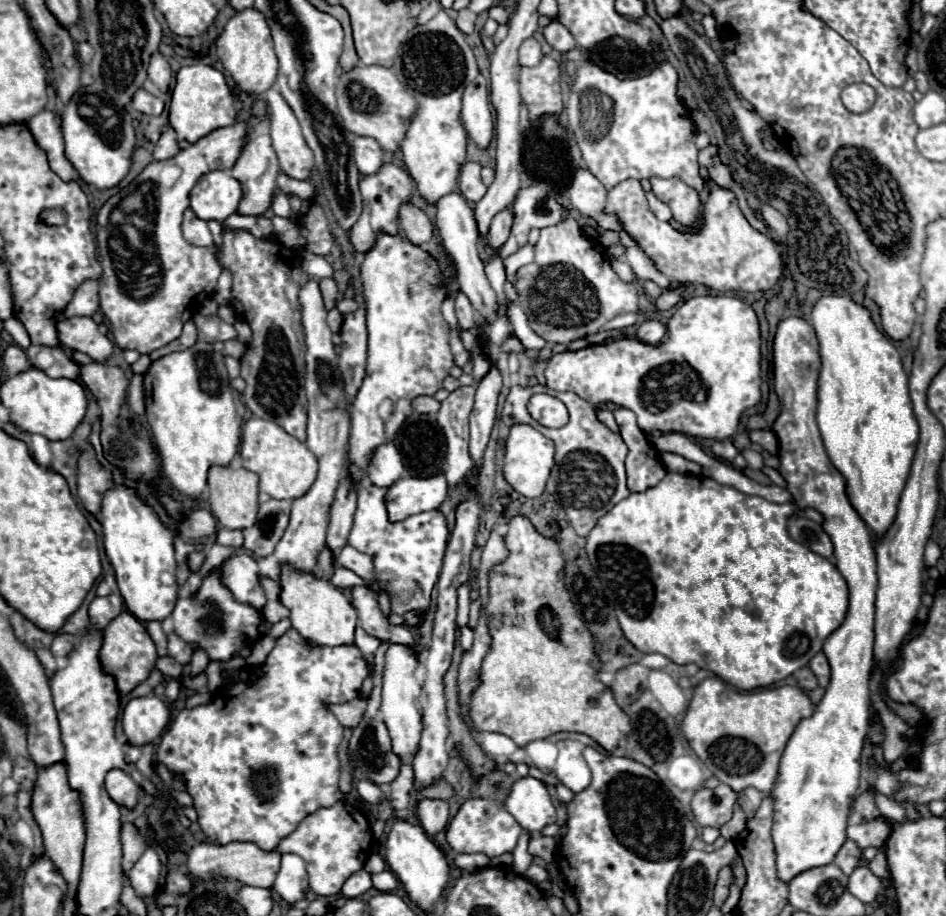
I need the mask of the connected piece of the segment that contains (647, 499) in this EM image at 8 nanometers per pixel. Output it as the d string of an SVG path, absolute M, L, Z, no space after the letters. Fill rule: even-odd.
M666 474L666 478L658 486L648 488L640 494L630 494L626 500L618 502L608 514L604 514L586 538L586 554L604 586L604 594L610 606L618 616L622 632L640 652L658 652L676 664L696 664L698 668L714 672L724 682L740 690L764 688L804 668L810 658L822 650L822 642L842 624L848 610L848 586L836 566L830 564L824 556L790 538L788 518L794 514L794 510L794 504L774 504L760 496L748 496L740 490L734 490L732 486L722 486L706 476Z

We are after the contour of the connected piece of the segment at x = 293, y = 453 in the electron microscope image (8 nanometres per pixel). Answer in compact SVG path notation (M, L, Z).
M250 418L244 424L240 456L242 456L244 468L260 476L260 492L266 492L276 500L300 498L302 494L306 494L306 490L310 490L318 472L318 462L314 454L310 454L310 450L298 438L290 436L276 422L262 420L262 418Z

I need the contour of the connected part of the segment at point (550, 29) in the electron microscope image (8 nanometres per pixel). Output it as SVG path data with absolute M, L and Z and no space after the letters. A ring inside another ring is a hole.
M552 20L546 28L544 28L544 38L546 38L546 42L552 46L552 48L556 48L556 50L560 50L560 52L568 52L568 50L572 50L574 46L576 46L576 42L574 42L574 36L566 30L566 26L562 26L558 20Z

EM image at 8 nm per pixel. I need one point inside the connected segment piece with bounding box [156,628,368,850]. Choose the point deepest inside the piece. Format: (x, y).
(256, 763)

